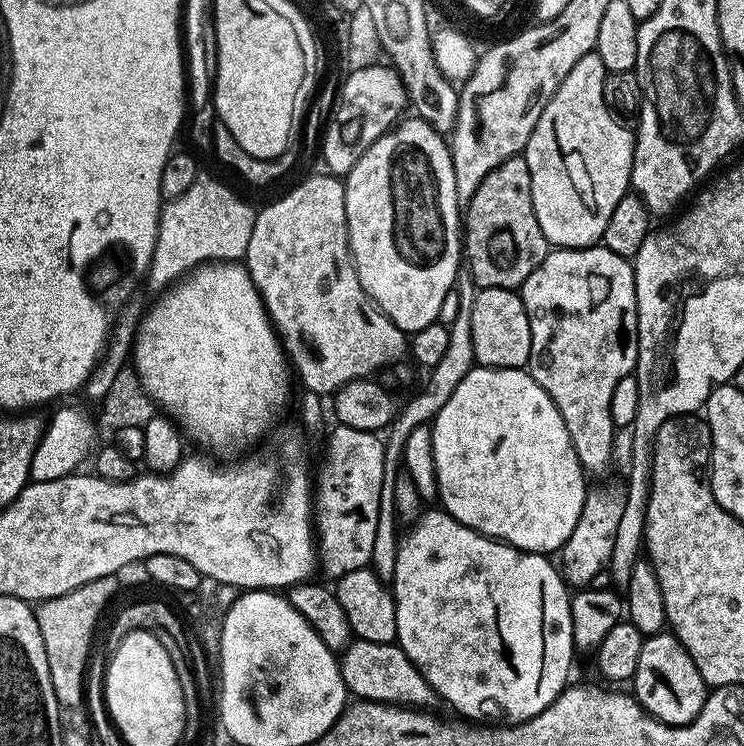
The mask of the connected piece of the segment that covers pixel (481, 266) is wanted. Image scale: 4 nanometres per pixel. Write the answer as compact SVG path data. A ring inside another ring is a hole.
M523 155L512 156L497 166L492 173L486 174L484 181L474 191L474 196L462 212L462 256L466 269L472 275L477 289L510 288L519 289L526 278L545 260L549 254L548 239L534 218L534 202L530 194L530 170Z

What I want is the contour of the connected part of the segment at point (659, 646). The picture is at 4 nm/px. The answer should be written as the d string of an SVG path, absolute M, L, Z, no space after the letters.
M665 630L645 639L642 655L638 657L638 670L634 670L630 681L630 692L653 718L661 724L689 724L704 709L709 691L698 666L694 666L694 658L686 654L686 646L682 646L671 631Z

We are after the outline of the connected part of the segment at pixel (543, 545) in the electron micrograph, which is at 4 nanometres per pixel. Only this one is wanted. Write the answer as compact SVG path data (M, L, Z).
M472 367L462 378L462 382L458 383L457 389L447 399L446 404L438 410L430 427L434 446L434 466L436 467L436 494L439 507L443 511L450 513L458 522L462 522L462 526L480 532L484 536L490 536L494 540L502 540L511 548L521 548L524 552L541 554L553 554L552 552L556 554L561 551L582 514L586 493L586 485L584 486L586 473L570 442L570 434L566 430L566 422L562 422L562 414L558 410L558 406L554 406L550 394L546 394L546 390L542 390L542 386L538 386L538 382L534 382L531 372L524 368Z

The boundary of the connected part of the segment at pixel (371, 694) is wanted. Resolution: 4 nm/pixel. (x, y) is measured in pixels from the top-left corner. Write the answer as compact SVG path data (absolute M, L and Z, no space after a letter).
M359 638L353 639L352 643L344 649L339 661L344 685L356 700L373 700L379 704L399 704L405 708L421 710L431 709L432 703L437 703L438 697L436 691L430 686L430 682L426 682L426 678L422 678L418 666L414 666L414 662L410 662L410 658L406 658L400 645L395 642L383 644L382 642L366 642Z

